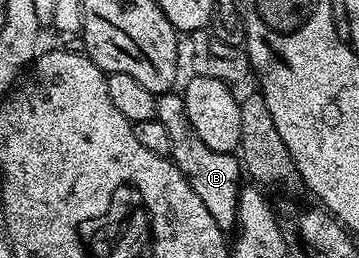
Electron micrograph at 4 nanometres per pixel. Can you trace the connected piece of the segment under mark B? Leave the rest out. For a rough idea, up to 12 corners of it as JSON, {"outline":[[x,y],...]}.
{"outline":[[157,97],[169,157],[221,229],[236,230],[243,166],[211,151],[185,99]]}

